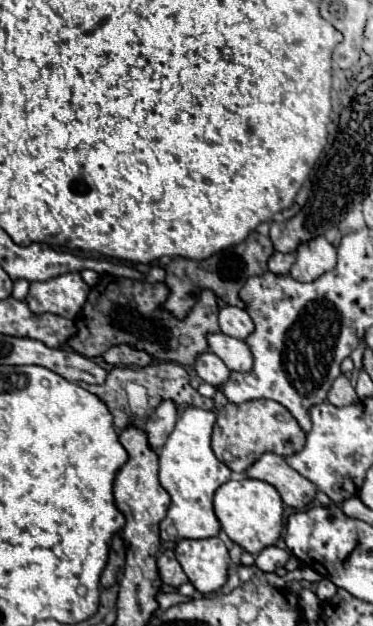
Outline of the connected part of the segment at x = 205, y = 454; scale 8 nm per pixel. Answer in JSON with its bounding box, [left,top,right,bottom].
[159,407,231,540]

